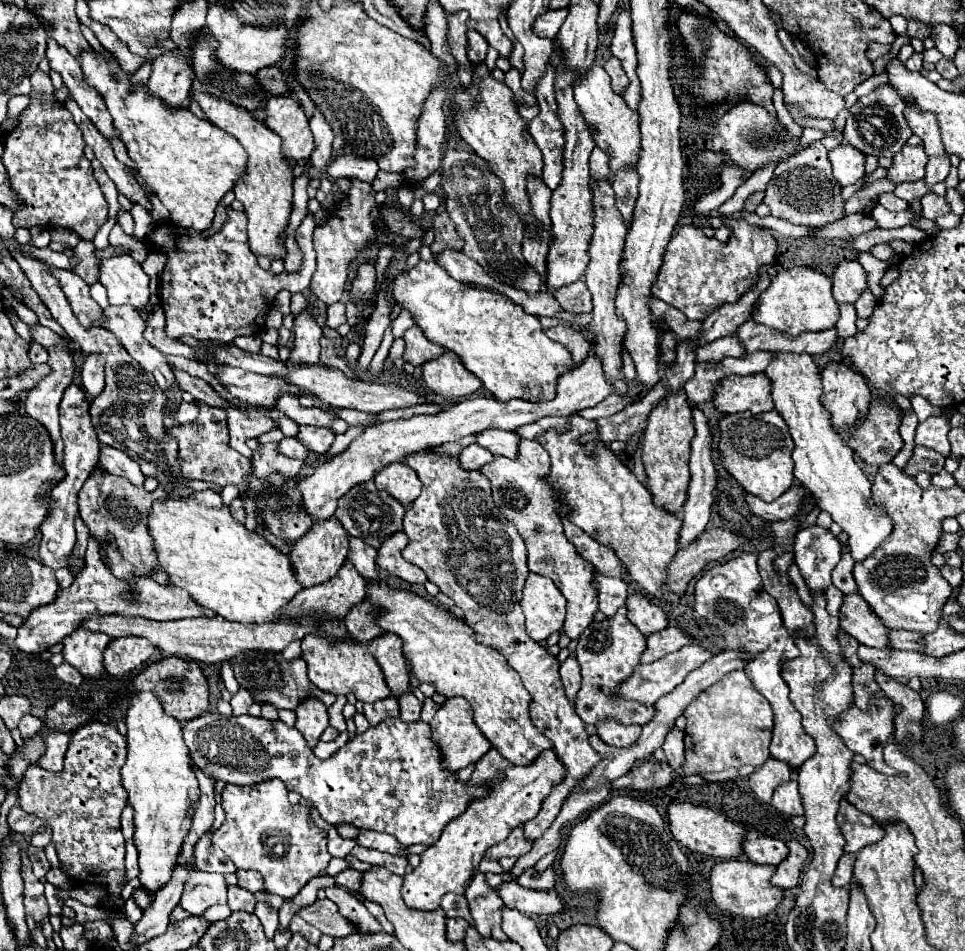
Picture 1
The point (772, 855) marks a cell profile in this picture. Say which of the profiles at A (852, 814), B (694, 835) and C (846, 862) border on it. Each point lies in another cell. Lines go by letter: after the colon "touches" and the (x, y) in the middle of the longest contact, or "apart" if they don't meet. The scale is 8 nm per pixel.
A: apart
B: touches (741, 844)
C: apart

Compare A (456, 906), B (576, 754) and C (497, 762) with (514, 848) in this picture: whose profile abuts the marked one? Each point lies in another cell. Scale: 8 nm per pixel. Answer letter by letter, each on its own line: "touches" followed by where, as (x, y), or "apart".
A: apart
B: touches (525, 835)
C: touches (502, 840)

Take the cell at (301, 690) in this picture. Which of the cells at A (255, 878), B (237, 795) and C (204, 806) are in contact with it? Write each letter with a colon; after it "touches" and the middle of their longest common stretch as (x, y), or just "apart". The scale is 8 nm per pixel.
A: apart
B: apart
C: apart

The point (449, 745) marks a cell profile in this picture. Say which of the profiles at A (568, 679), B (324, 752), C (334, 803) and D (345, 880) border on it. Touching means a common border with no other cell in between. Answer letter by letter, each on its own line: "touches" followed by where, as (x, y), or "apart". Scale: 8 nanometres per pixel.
A: apart
B: apart
C: touches (439, 750)
D: apart

